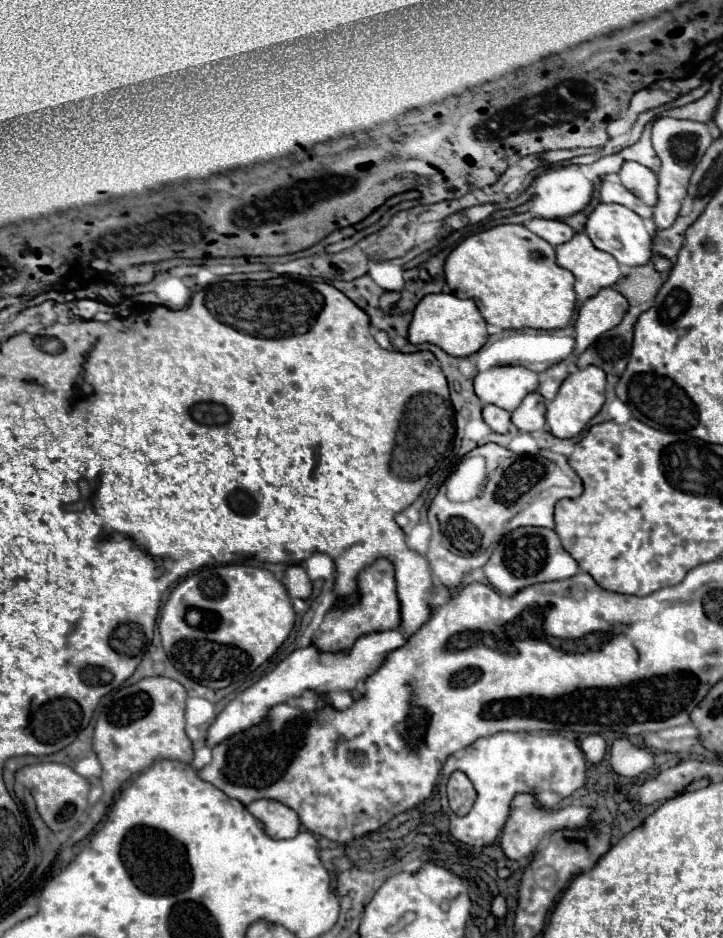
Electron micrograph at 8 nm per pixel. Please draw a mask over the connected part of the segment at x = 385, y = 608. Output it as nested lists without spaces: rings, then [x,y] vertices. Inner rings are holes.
[[[379,558],[369,568],[359,574],[359,596],[361,600],[349,608],[333,608],[325,614],[321,626],[313,634],[313,644],[319,650],[345,650],[359,636],[375,630],[391,630],[399,626],[399,600],[393,580],[393,564],[385,558]]]

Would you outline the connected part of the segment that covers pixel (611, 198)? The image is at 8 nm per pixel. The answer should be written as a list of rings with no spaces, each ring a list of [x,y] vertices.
[[[603,182],[601,184],[601,202],[617,202],[631,208],[641,218],[651,218],[653,210],[643,204],[633,192],[629,192],[621,182]]]

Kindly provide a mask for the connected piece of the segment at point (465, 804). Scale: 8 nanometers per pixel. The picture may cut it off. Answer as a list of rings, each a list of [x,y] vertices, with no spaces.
[[[453,772],[449,778],[449,784],[447,784],[447,796],[449,796],[451,810],[455,814],[463,816],[471,810],[475,798],[477,798],[477,792],[475,792],[471,780],[463,772]]]

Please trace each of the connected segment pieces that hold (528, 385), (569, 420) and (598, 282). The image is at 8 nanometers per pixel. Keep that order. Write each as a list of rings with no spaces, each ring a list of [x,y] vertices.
[[[493,366],[475,376],[475,394],[483,404],[513,412],[539,386],[537,374],[525,366]]]
[[[587,366],[583,370],[577,370],[573,374],[567,376],[567,380],[563,380],[555,400],[551,400],[547,404],[547,424],[549,424],[549,432],[557,438],[573,438],[577,436],[587,422],[601,410],[605,402],[605,372],[601,372],[601,368],[597,366]]]
[[[575,234],[569,242],[557,246],[555,250],[557,264],[575,274],[575,293],[580,304],[621,278],[617,260],[595,248],[587,234]]]

